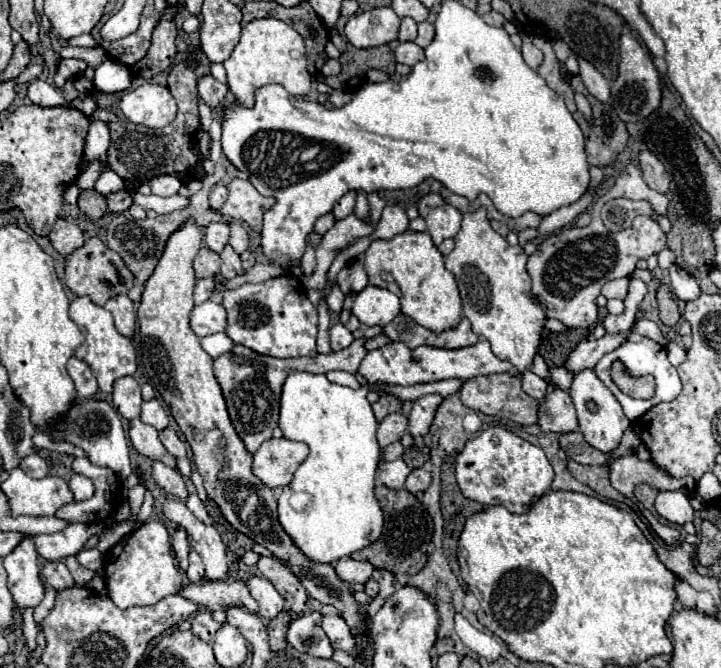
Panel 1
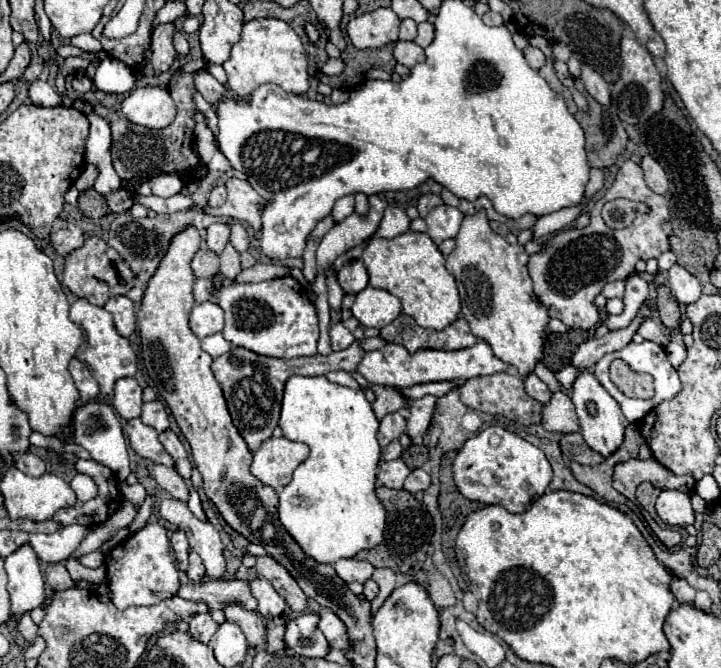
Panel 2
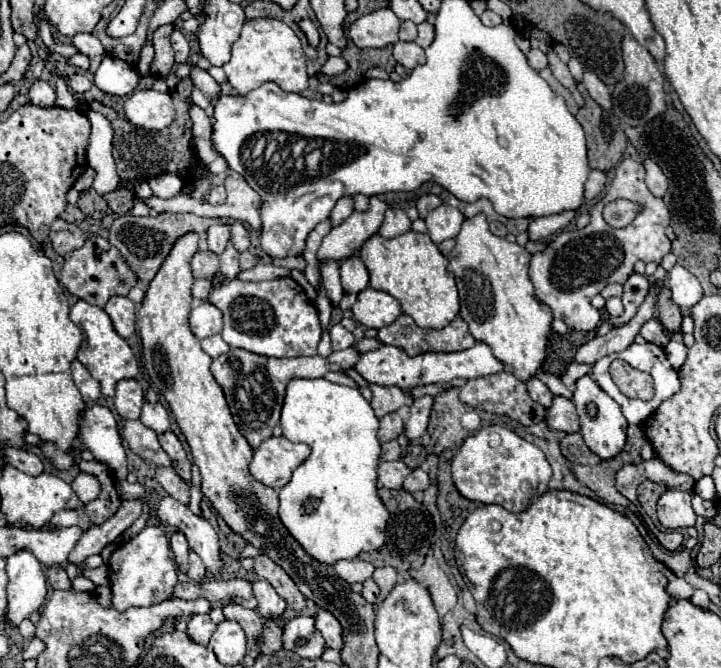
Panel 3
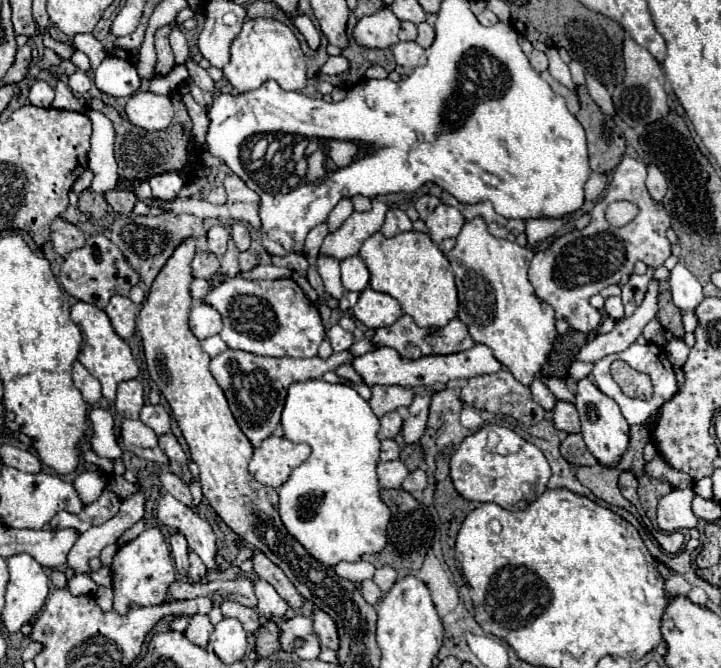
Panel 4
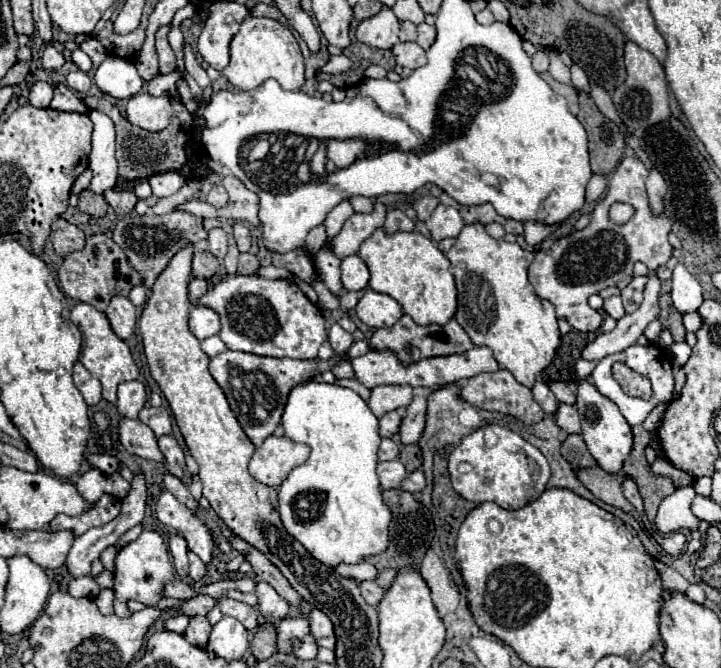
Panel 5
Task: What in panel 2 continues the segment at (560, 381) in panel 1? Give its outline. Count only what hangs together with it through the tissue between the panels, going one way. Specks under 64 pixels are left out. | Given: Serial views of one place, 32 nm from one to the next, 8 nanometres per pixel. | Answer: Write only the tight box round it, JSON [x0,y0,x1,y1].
[556,366,586,390]

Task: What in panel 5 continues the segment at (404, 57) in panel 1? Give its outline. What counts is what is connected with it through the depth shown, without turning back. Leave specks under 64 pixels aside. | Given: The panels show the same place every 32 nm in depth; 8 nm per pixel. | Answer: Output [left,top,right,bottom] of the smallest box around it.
[392,42,426,72]

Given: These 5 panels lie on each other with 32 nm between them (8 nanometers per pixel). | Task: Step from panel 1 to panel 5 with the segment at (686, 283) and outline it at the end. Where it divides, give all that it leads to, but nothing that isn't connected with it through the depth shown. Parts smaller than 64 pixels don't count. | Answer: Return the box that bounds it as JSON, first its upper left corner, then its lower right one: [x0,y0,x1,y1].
[670,264,702,314]

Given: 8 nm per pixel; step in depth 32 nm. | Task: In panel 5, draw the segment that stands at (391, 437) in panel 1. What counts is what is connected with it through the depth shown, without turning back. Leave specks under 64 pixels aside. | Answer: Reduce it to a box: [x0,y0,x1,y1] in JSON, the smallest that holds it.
[378,412,402,438]

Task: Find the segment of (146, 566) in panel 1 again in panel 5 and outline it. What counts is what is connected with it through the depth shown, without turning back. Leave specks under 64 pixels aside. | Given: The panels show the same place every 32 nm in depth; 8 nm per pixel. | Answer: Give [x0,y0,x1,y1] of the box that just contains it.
[114,530,174,606]

